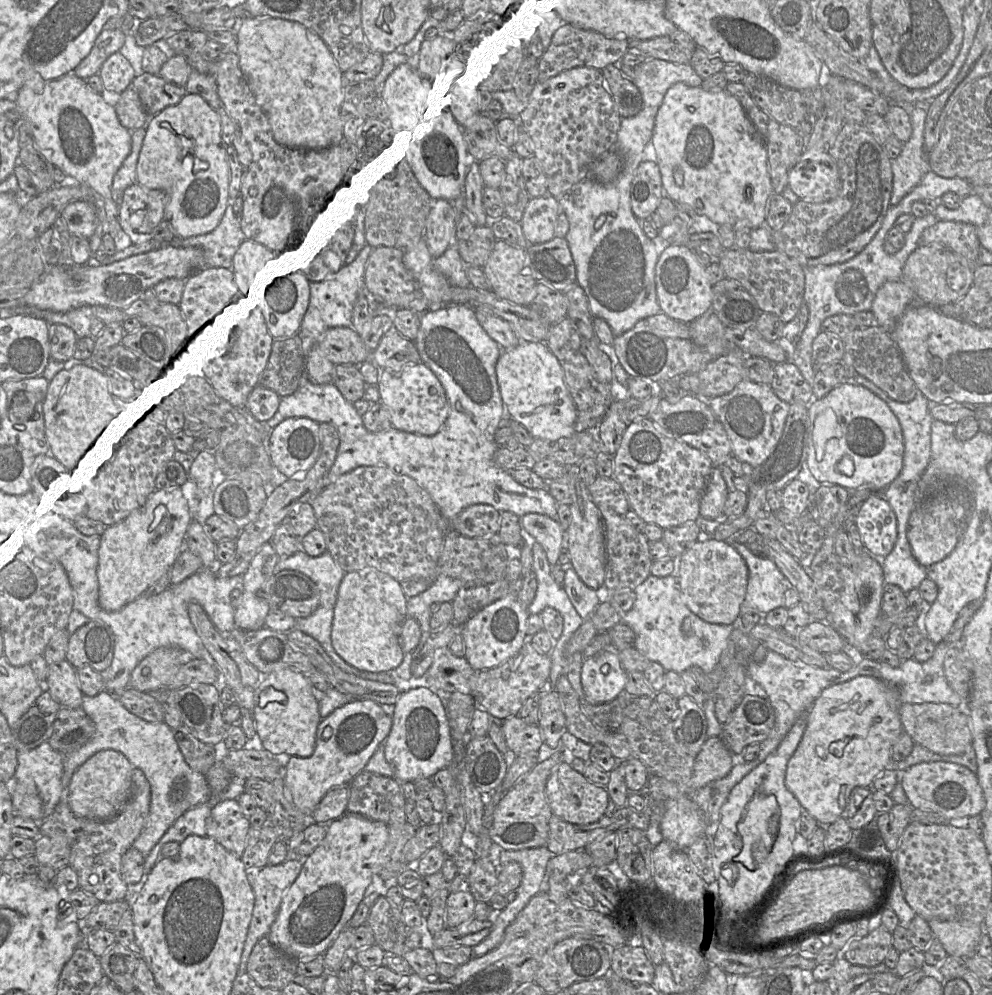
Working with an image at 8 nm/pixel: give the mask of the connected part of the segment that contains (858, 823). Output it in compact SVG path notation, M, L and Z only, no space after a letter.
M857 786L850 795L848 810L844 816L849 826L855 830L876 819L878 812L871 786Z

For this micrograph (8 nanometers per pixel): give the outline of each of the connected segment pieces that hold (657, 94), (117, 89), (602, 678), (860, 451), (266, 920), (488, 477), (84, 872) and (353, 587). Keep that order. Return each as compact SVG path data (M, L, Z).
M647 59L634 68L632 81L642 95L643 107L635 117L622 118L614 149L623 159L621 173L614 182L606 185L595 181L593 178L587 178L560 200L563 207L562 212L566 214L569 221L570 228L565 238L576 266L577 283L588 297L592 315L604 319L615 337L632 329L638 321L662 313L657 298L655 280L659 254L654 241L645 235L640 221L632 212L632 182L639 165L643 161L644 149L652 140L656 116L668 89L678 82L691 87L698 87L702 85L703 79L689 63L677 64L661 59Z
M116 52L106 59L98 75L105 89L117 94L121 94L129 88L136 77L132 65L120 52Z
M604 649L585 659L581 682L585 698L592 705L608 703L617 698L627 683L627 671L621 665L618 651Z
M842 383L827 395L808 405L810 435L807 465L821 483L832 483L847 489L865 486L886 488L900 473L903 464L904 441L898 418L888 404L861 385Z
M288 857L287 860L278 865L267 864L262 867L246 869L248 882L254 892L255 902L252 919L241 955L240 965L238 967L238 975L247 973L248 958L252 949L261 938L268 937L270 928L277 917L285 893L301 872L303 859L304 858Z
M454 304L436 310L428 310L425 313L420 314L420 327L419 327L418 334L414 340L414 344L420 355L421 362L426 364L433 371L433 373L436 375L436 377L442 384L450 405L449 415L445 423L441 427L441 429L436 434L432 436L424 436L424 435L404 432L395 429L393 427L380 433L369 432L364 427L362 417L357 413L356 409L353 406L353 403L347 401L332 382L327 384L313 384L308 379L306 371L304 371L304 373L302 374L299 381L299 386L296 389L296 391L293 394L280 397L280 404L278 410L273 415L273 417L267 421L267 424L269 425L270 428L273 429L276 425L278 425L286 418L306 417L317 423L330 423L337 429L339 435L338 452L334 464L332 465L332 467L324 477L324 487L333 483L340 476L354 470L355 468L362 467L362 466L384 467L390 469L391 471L395 472L398 475L406 475L412 478L413 480L415 480L416 483L421 488L423 488L425 491L428 492L433 502L437 506L441 517L445 519L448 523L450 523L454 519L454 517L458 515L462 510L474 504L488 504L494 507L499 512L510 511L512 513L515 513L519 517L522 517L527 513L541 513L551 517L554 520L558 520L558 513L557 513L558 503L556 502L554 497L550 494L548 489L527 488L521 485L520 483L518 483L517 481L515 481L508 471L499 468L493 462L494 453L499 447L496 445L494 441L494 434L498 429L499 424L502 422L502 413L503 413L503 402L500 395L500 390L499 390L497 376L496 376L496 364L503 350L499 346L499 344L495 342L487 334L487 332L482 327L482 325L479 323L474 308L469 305Z
M134 768L130 798L114 818L106 821L79 818L64 799L51 815L39 822L40 835L66 839L71 850L69 866L77 873L80 889L95 896L100 903L125 900L130 887L122 878L122 857L142 832L149 815L150 801L150 784L143 772Z
M375 568L344 574L334 608L331 639L338 655L351 666L368 672L395 669L404 658L400 645L402 623L408 617L401 584Z

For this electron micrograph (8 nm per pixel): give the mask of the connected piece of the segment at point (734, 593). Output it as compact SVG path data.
M703 536L679 556L678 584L687 607L712 624L737 625L748 584L748 567L739 552L727 541Z

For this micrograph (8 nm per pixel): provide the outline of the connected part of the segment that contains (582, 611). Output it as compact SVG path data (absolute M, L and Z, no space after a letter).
M572 566L565 571L562 587L578 614L584 620L590 620L591 614L600 604L597 591L588 587Z

